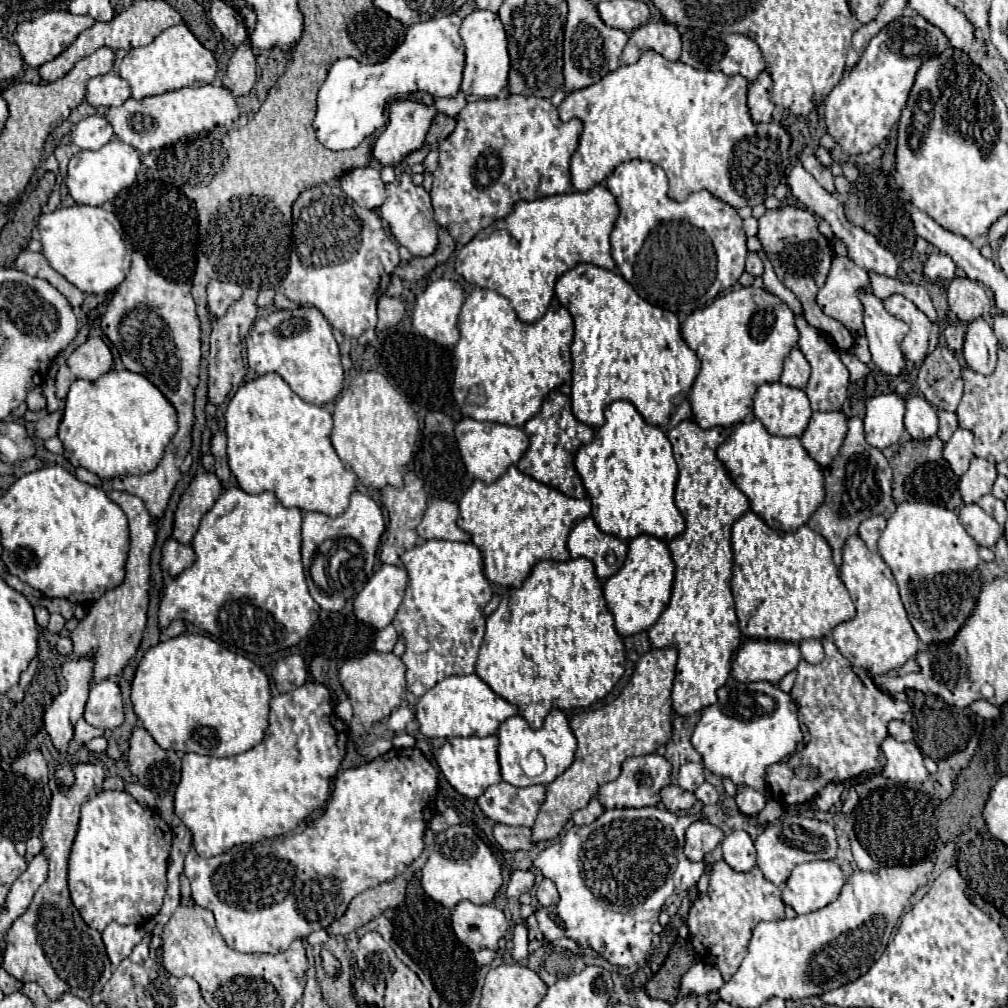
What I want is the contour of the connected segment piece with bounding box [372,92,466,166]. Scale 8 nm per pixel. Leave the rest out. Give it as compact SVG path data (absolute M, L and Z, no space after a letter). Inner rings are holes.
M458 92L454 98L434 98L432 104L422 104L422 102L416 102L416 100L410 100L410 98L392 100L388 104L388 126L380 134L380 138L376 140L374 150L372 150L374 158L382 166L398 164L406 154L414 152L414 150L420 150L424 146L424 138L428 134L428 128L430 128L432 120L436 118L436 112L442 112L446 116L456 116L464 108L464 104L466 104L466 96L462 92Z

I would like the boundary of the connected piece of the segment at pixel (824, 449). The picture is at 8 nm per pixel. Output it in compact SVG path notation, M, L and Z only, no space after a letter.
M842 410L814 412L802 434L802 446L820 464L828 466L838 454L848 432L848 416Z

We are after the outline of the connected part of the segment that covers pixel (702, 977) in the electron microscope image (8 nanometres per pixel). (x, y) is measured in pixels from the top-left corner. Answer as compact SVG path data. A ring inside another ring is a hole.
M698 962L684 974L684 992L678 998L686 998L690 994L708 994L712 990L718 990L722 984L722 974L714 966Z

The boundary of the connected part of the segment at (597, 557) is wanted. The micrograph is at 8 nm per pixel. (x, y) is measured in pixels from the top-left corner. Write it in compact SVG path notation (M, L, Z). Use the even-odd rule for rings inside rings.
M588 516L582 522L578 522L572 530L572 534L568 536L568 550L572 558L588 558L594 562L596 566L596 574L600 580L608 580L612 574L616 574L624 560L626 560L626 552L628 552L628 544L612 534L604 534L596 522ZM614 550L616 552L616 566L608 566L606 564L606 552Z

